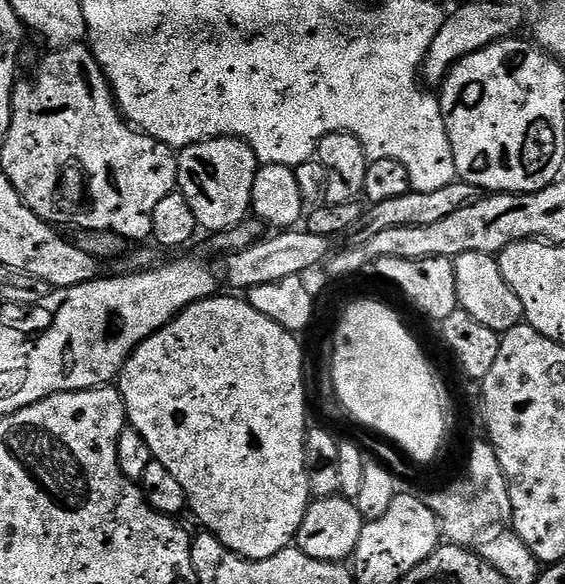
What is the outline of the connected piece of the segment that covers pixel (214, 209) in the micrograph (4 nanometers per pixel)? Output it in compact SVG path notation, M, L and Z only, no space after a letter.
M214 137L178 150L177 189L189 199L200 230L208 229L212 235L218 235L248 220L253 179L260 164L246 141L235 137Z

